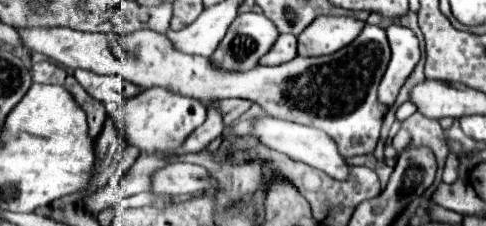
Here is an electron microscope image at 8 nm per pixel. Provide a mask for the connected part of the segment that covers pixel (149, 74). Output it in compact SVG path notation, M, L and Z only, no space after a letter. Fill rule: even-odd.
M364 25L360 35L342 51L324 57L296 57L286 65L254 67L250 71L228 71L212 63L208 57L184 55L174 51L166 35L138 29L126 35L118 33L84 33L66 27L18 29L24 45L44 53L62 67L88 69L104 75L120 75L140 89L166 87L170 91L210 103L224 97L248 99L262 107L266 115L316 127L328 133L344 157L370 155L376 149L380 127L388 105L378 101L378 85L390 61L386 31L376 25ZM114 45L126 49L124 57L114 57Z

